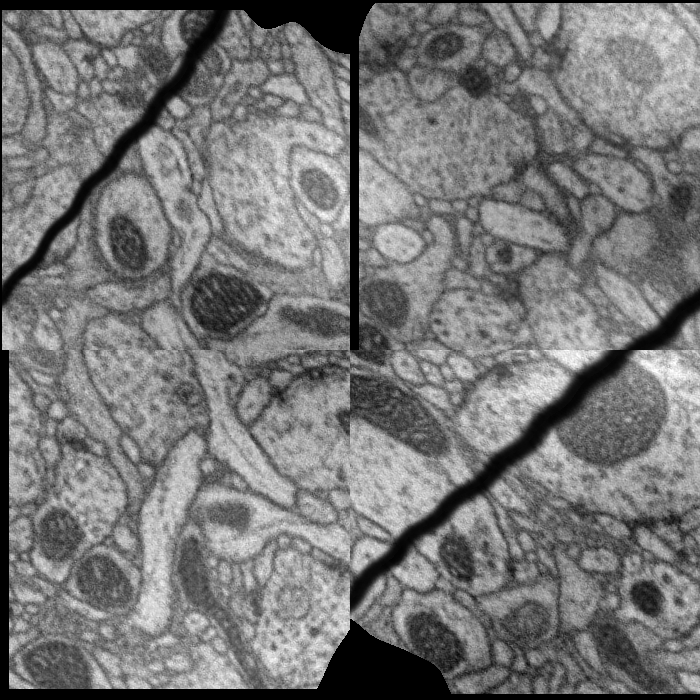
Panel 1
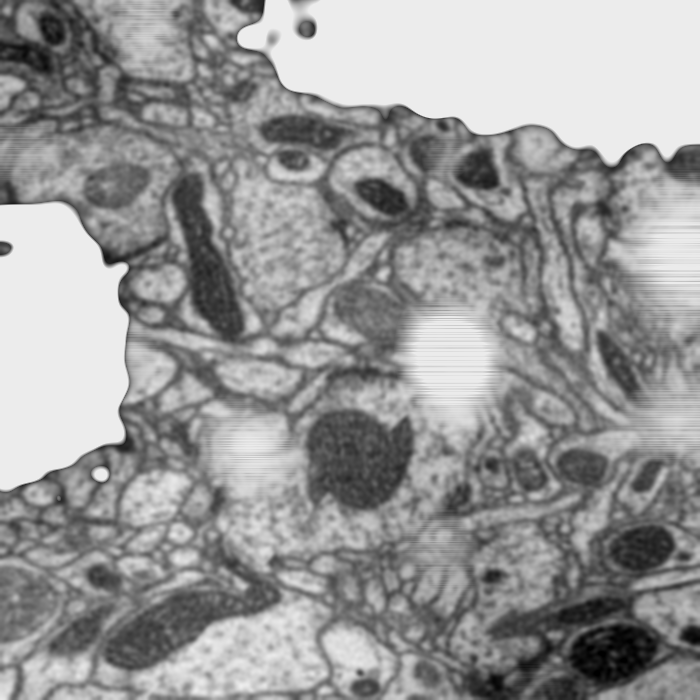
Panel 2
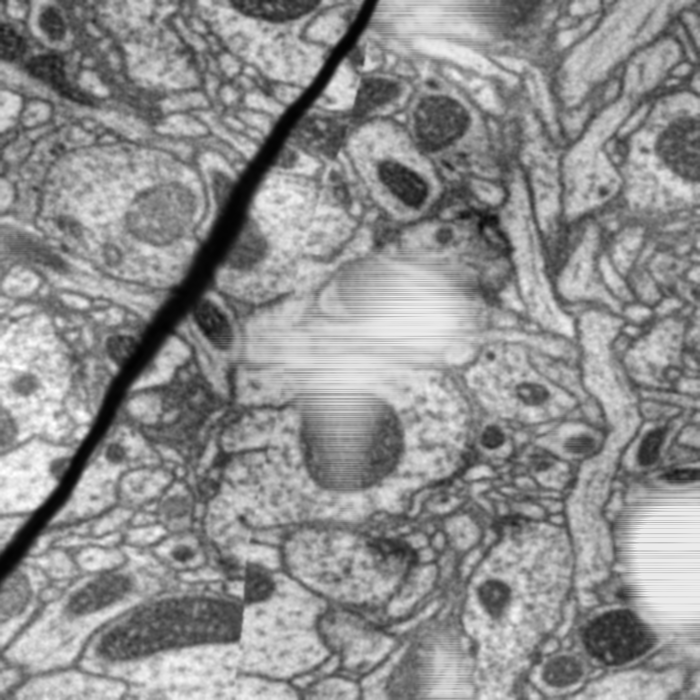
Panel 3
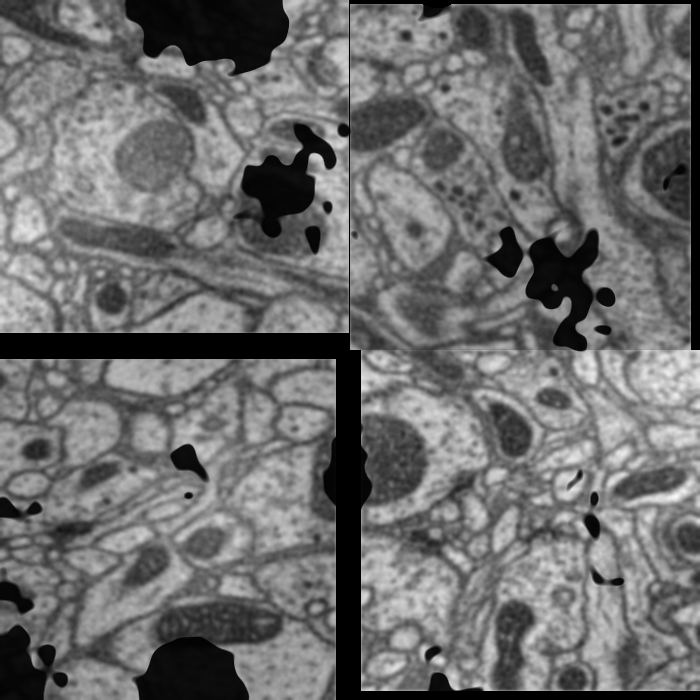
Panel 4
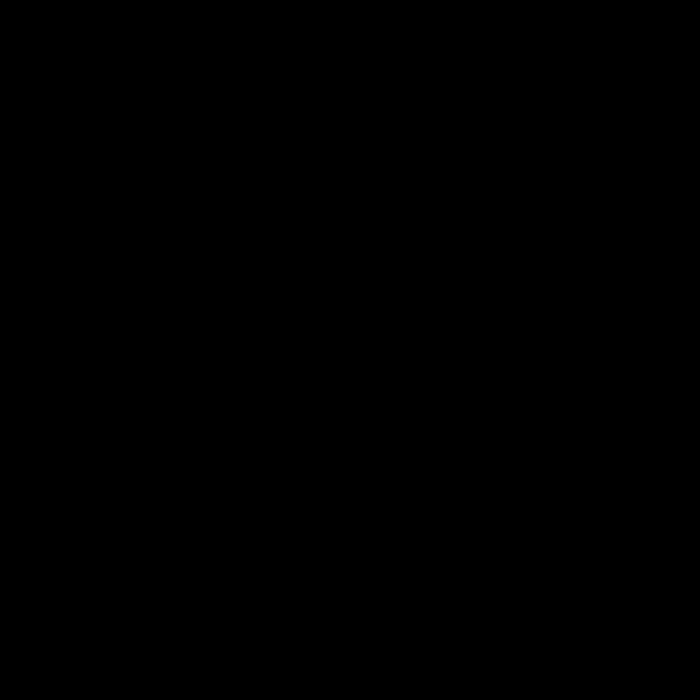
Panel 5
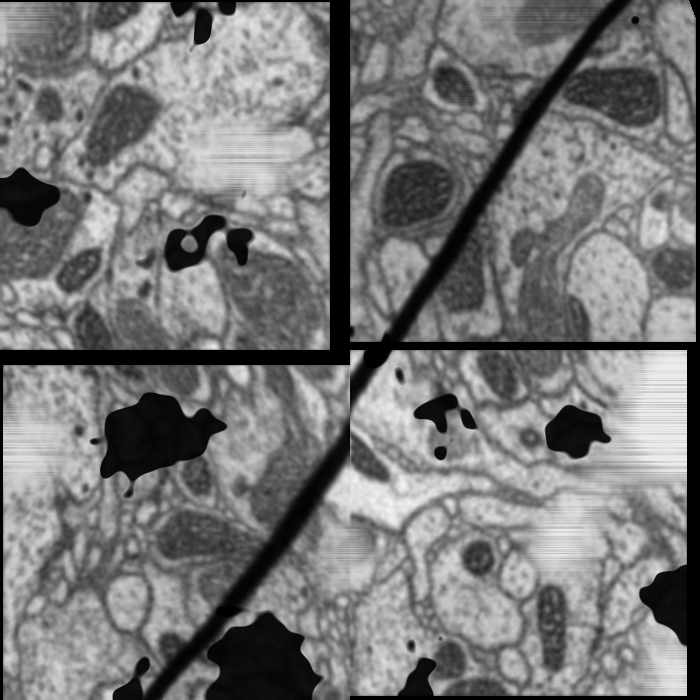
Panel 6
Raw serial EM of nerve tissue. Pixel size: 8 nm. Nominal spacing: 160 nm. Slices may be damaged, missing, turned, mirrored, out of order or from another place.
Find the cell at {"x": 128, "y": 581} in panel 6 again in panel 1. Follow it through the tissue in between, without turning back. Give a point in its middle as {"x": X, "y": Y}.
{"x": 54, "y": 66}

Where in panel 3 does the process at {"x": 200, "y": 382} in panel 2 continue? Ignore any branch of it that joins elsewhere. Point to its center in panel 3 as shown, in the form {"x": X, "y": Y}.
{"x": 145, "y": 409}

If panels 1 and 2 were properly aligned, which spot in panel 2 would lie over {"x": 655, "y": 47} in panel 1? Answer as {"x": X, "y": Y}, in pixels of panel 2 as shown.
{"x": 100, "y": 166}

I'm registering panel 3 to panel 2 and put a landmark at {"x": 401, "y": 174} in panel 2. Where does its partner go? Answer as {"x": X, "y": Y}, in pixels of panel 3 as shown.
{"x": 410, "y": 144}

